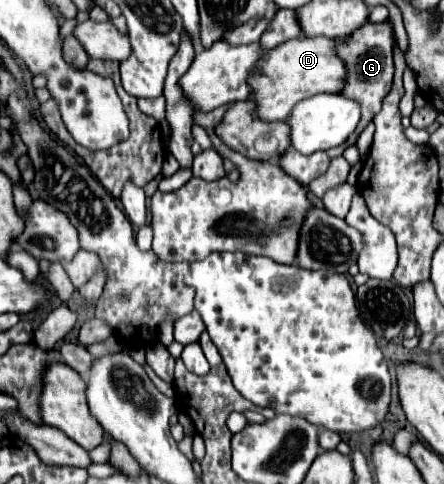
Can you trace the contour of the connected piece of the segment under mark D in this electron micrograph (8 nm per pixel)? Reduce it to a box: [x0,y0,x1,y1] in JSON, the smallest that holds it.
[249,37,345,121]

